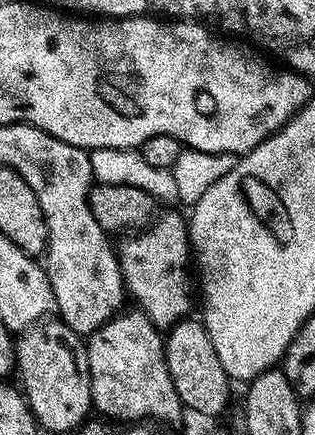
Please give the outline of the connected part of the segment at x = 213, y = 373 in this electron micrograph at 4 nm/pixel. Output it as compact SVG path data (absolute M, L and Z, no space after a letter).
M190 321L178 322L165 335L168 372L172 376L172 384L176 384L176 396L180 396L183 407L187 411L195 410L206 418L214 418L224 413L230 402L232 379L224 372L224 364L220 364L220 356L216 356L216 348L212 348L205 326L201 321Z

